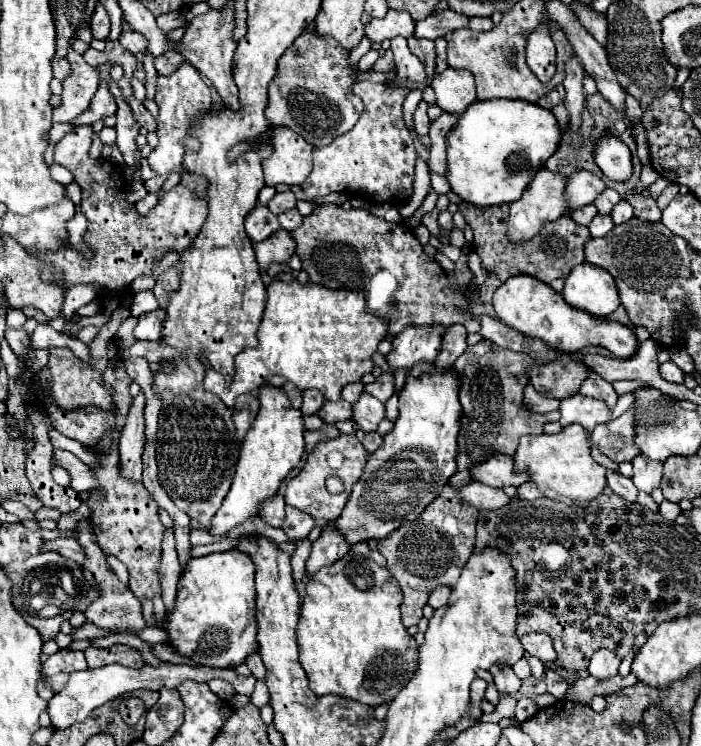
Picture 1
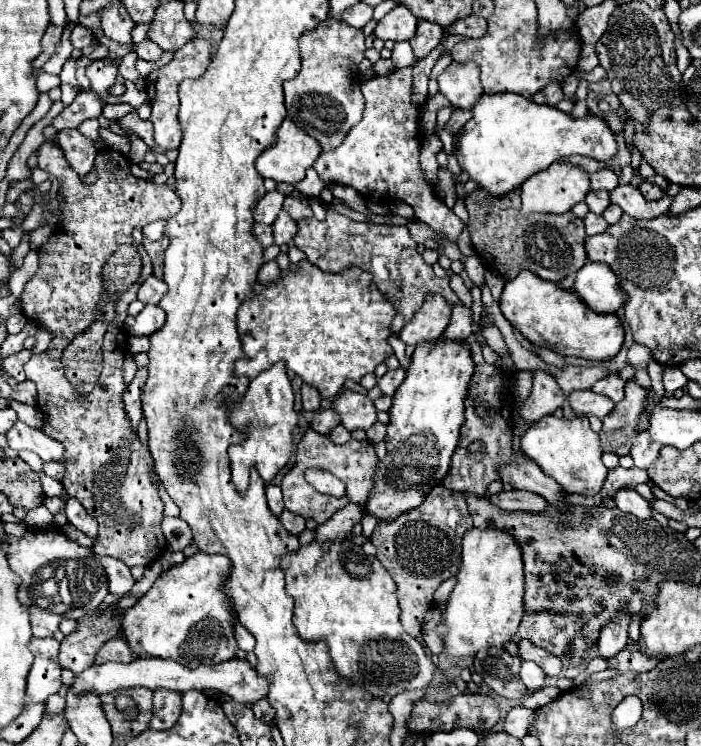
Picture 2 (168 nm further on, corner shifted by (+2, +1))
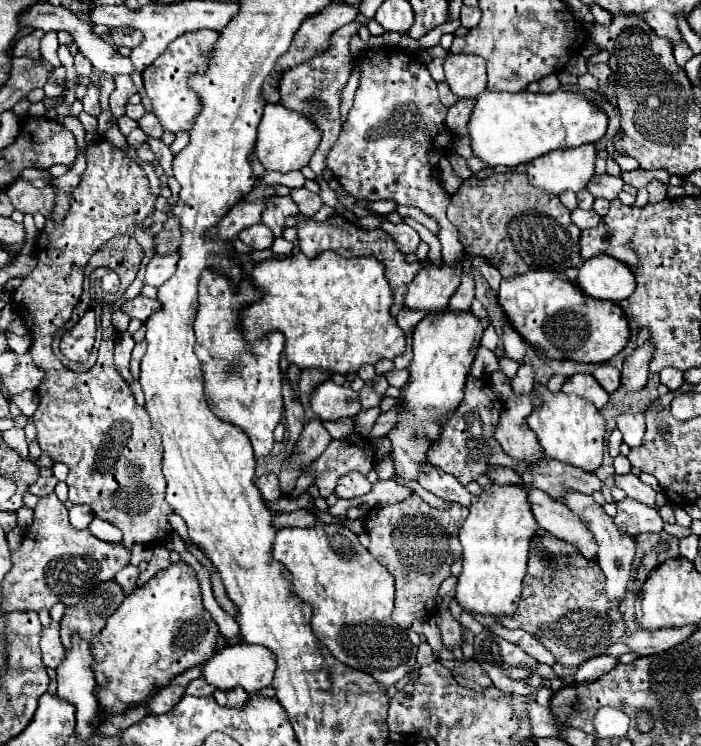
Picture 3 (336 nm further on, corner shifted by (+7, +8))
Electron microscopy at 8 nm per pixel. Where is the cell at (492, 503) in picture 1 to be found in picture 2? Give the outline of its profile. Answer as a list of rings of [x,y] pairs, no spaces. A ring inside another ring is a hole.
[[[500,491],[496,495],[488,495],[486,499],[504,511],[542,511],[548,505],[540,495],[526,491]]]

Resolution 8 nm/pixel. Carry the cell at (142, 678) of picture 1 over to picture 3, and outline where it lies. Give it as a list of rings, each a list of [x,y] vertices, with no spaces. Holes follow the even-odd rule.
[[[235,644],[235,646],[225,646],[219,654],[215,654],[207,664],[205,664],[205,672],[203,678],[209,680],[209,684],[217,686],[219,690],[227,692],[233,686],[243,686],[245,692],[257,692],[261,688],[267,688],[273,680],[273,672],[275,672],[275,656],[273,652],[269,652],[269,648],[265,646],[255,646],[255,644]]]

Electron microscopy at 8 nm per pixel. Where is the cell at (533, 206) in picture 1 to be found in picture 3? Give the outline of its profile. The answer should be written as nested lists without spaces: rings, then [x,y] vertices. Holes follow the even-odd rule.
[[[583,144],[567,150],[553,150],[533,160],[527,178],[533,186],[559,196],[565,190],[579,192],[595,174],[595,144]]]

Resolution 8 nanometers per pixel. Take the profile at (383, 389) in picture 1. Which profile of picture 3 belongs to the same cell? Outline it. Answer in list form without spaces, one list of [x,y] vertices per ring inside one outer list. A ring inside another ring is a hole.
[[[405,368],[405,370],[391,370],[391,372],[385,374],[385,378],[387,378],[387,382],[389,382],[391,386],[403,388],[403,386],[407,384],[407,380],[409,380],[409,370],[407,370],[407,368]]]

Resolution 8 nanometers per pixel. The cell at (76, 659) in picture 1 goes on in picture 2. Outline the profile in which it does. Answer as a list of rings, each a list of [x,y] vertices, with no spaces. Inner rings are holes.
[[[110,607],[100,617],[94,615],[80,617],[76,633],[64,637],[64,641],[60,643],[58,655],[60,667],[70,669],[72,673],[88,669],[102,643],[106,643],[116,633],[120,633],[120,621],[114,607]]]

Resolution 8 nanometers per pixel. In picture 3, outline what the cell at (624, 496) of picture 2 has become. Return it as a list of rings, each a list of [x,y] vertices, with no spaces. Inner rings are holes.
[[[625,498],[623,502],[617,504],[617,516],[613,518],[613,522],[617,524],[617,530],[625,536],[637,536],[643,532],[663,530],[663,520],[657,508],[645,506],[631,498]]]

